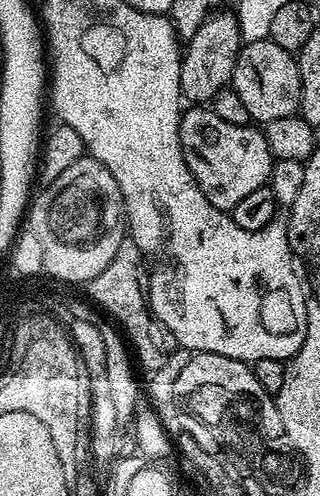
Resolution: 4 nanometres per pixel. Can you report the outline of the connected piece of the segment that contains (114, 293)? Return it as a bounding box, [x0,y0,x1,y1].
[86,242,170,374]

